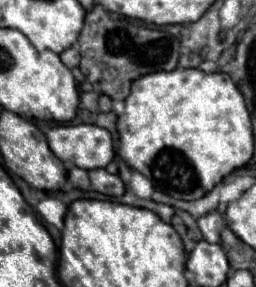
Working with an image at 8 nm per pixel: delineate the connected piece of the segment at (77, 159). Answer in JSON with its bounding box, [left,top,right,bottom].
[46,124,114,170]

